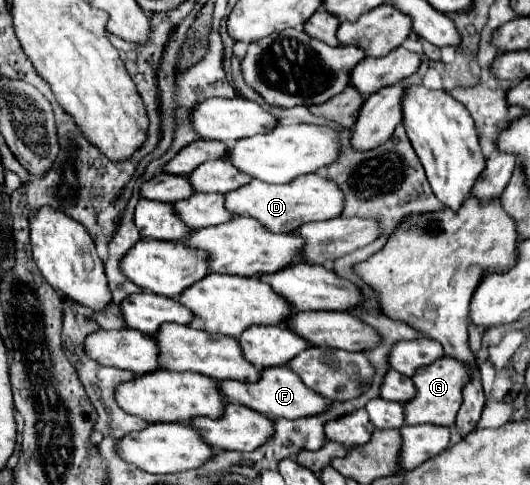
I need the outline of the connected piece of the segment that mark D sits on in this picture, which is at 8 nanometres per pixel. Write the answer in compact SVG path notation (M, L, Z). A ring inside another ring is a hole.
M310 173L296 177L288 185L272 185L252 179L250 185L242 185L242 189L234 189L234 193L224 195L224 205L232 215L252 217L272 233L290 233L302 223L326 221L338 217L342 213L344 197L330 179Z

